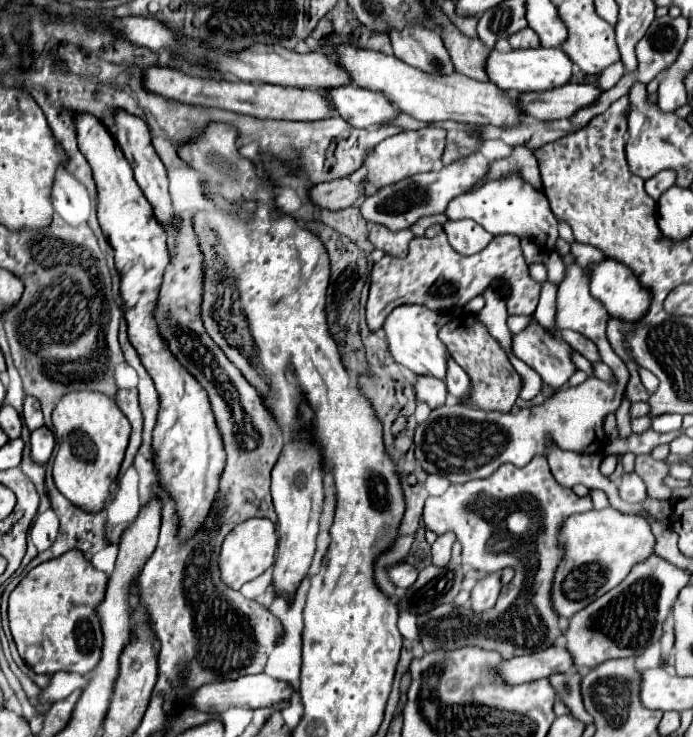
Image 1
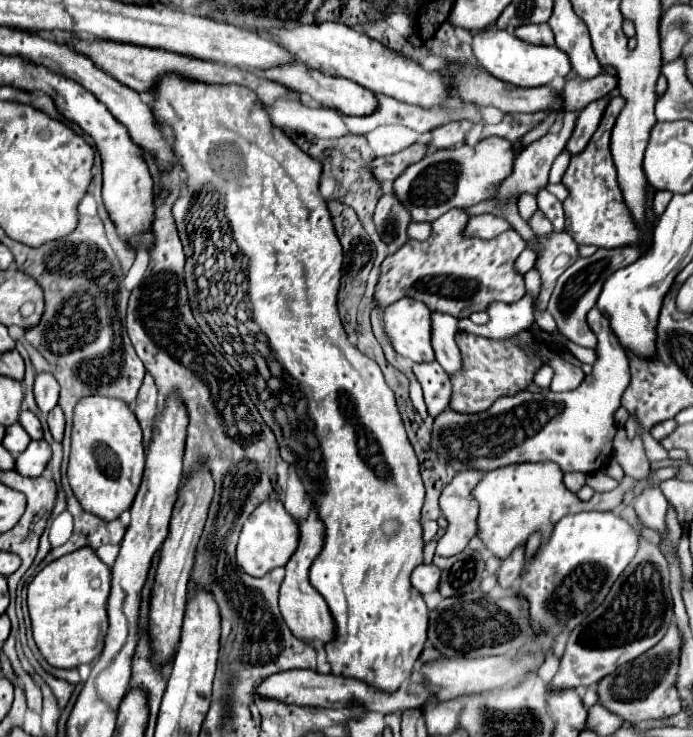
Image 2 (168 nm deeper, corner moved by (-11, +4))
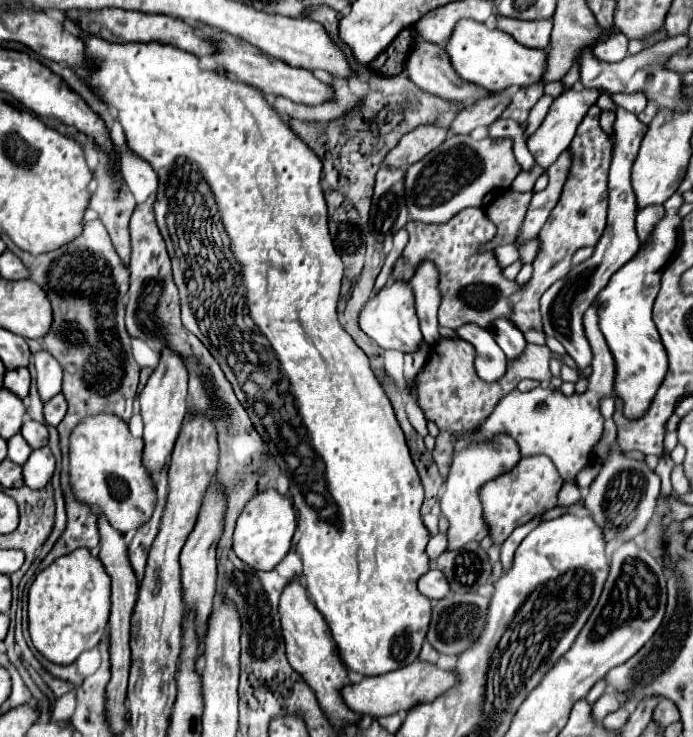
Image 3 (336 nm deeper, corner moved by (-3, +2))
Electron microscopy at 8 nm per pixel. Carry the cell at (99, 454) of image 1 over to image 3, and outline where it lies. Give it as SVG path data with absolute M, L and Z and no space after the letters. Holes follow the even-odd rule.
M110 414L88 416L70 436L70 484L76 498L102 512L120 534L144 526L156 506L156 484L144 468L142 452L144 442L130 434L124 420Z

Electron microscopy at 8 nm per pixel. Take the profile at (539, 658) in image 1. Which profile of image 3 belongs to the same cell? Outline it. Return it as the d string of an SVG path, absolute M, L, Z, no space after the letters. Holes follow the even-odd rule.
M412 662L404 668L392 670L388 674L382 676L370 676L364 678L360 684L350 684L344 688L344 700L348 702L348 706L364 716L386 716L386 714L394 714L394 712L402 712L402 710L410 710L412 706L416 706L418 702L430 702L434 698L438 698L440 694L444 694L448 688L452 688L456 684L456 674L448 672L448 670L440 670L434 664L428 662Z

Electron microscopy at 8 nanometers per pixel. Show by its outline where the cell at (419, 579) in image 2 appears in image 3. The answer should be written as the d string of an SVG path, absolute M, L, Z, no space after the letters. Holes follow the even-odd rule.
M432 570L432 572L426 572L420 580L418 580L418 590L428 596L430 600L440 600L444 598L450 588L448 588L448 580L442 576L440 570Z

